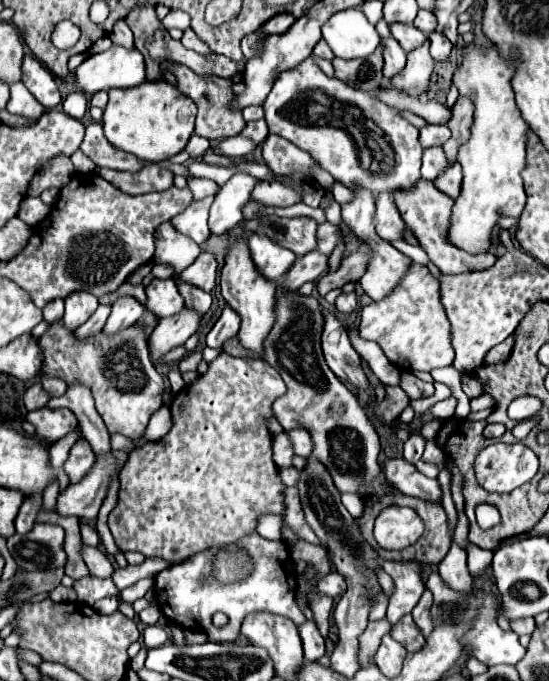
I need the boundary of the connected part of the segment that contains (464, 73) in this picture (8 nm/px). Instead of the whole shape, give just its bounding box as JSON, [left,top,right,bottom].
[446,47,528,255]

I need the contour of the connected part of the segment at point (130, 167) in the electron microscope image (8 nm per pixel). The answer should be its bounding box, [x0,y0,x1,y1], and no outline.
[80,123,144,173]

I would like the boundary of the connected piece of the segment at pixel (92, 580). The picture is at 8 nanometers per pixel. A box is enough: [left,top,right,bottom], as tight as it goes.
[74,575,118,607]

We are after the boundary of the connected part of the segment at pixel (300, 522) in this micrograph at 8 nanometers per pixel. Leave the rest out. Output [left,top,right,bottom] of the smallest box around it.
[284,487,322,545]

